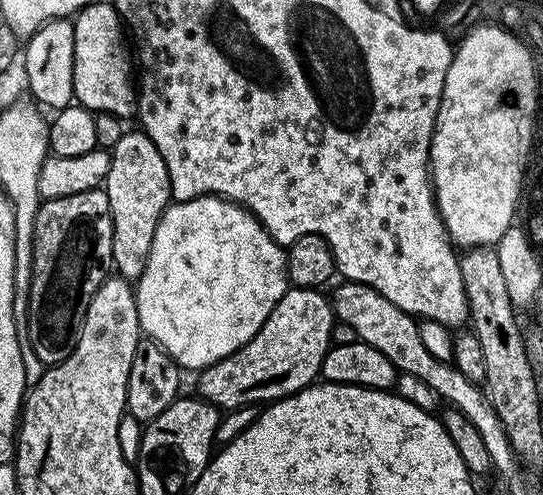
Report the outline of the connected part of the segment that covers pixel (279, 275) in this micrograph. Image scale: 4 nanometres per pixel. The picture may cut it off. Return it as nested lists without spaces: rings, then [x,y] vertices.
[[[202,195],[199,199],[189,199],[183,203],[171,202],[166,212],[160,217],[160,221],[156,225],[156,237],[152,237],[152,253],[148,257],[148,265],[142,276],[136,280],[138,320],[142,326],[143,336],[149,342],[159,343],[173,357],[179,368],[185,369],[187,372],[190,370],[194,371],[193,373],[198,373],[202,368],[211,367],[216,361],[239,351],[258,332],[260,325],[264,325],[268,313],[272,313],[272,309],[276,309],[280,297],[284,297],[287,289],[286,251],[283,244],[274,240],[263,229],[255,215],[251,215],[246,208],[216,195]]]

